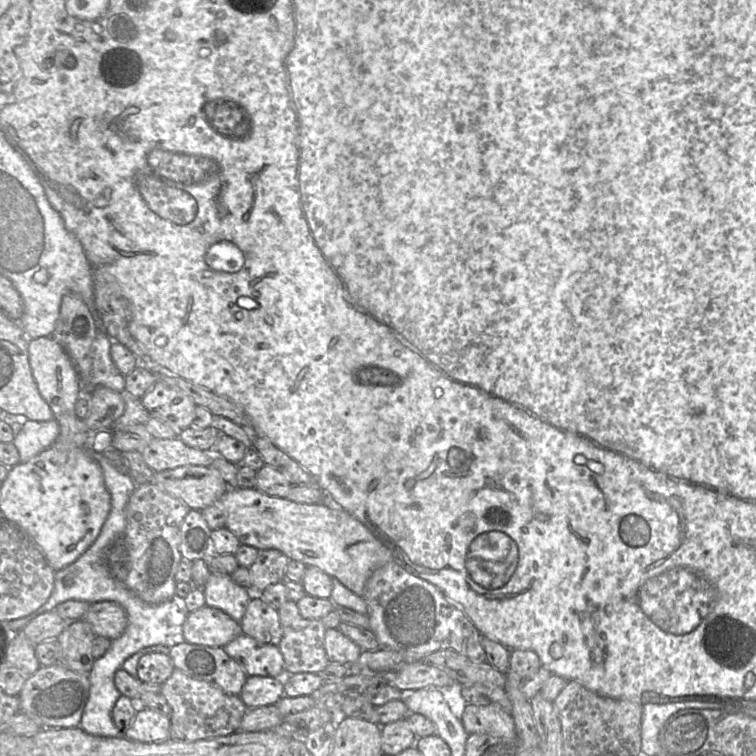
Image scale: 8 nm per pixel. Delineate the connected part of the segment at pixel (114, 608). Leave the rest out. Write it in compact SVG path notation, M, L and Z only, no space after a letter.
M101 601L91 604L82 619L90 624L96 636L110 640L119 638L128 624L125 609L114 601Z

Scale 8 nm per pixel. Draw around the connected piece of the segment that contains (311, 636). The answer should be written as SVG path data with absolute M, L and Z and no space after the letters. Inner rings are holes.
M288 600L277 609L282 637L277 645L284 658L284 672L287 675L296 673L319 673L330 663L325 650L325 632L327 628L321 619L305 619L301 616L295 602Z

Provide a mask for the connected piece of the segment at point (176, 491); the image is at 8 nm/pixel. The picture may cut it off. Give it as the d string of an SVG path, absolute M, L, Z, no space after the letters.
M185 465L154 472L152 480L190 509L203 510L217 503L226 492L220 473L210 466Z

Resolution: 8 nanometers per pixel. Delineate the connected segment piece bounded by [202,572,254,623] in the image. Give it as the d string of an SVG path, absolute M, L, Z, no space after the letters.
M211 572L202 587L207 606L218 608L240 622L254 593L233 581L226 573Z

